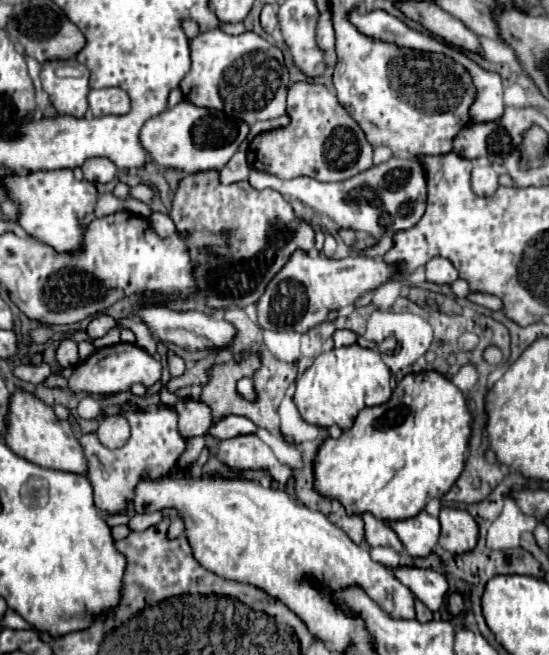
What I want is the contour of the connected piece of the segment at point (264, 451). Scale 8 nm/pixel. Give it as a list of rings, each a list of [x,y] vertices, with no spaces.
[[[236,436],[222,440],[218,446],[218,460],[236,471],[268,470],[282,486],[292,478],[292,468],[278,462],[274,452],[258,440],[258,436]]]

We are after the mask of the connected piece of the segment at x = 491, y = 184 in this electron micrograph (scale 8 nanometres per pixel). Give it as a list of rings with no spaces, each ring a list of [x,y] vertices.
[[[476,164],[472,170],[472,190],[480,196],[492,196],[498,188],[498,174],[490,164]]]

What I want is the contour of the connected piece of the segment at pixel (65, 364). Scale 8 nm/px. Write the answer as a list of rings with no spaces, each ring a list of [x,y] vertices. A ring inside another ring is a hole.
[[[62,340],[58,350],[56,350],[56,362],[60,366],[60,370],[64,368],[74,368],[78,362],[78,346],[74,340]]]

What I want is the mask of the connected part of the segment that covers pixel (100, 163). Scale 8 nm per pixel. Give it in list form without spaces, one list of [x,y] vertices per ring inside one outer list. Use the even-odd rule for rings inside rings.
[[[88,158],[82,164],[82,172],[84,172],[86,180],[98,182],[98,184],[106,184],[116,176],[116,166],[108,158]]]

